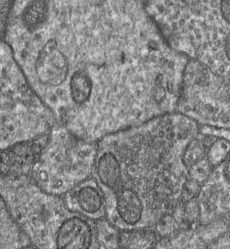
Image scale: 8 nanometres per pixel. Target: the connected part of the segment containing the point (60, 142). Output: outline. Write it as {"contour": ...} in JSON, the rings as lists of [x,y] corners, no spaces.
{"contour":[[[55,123],[49,132],[47,145],[37,155],[30,176],[41,190],[62,197],[79,183],[91,177],[98,144],[72,135],[64,126]]]}

